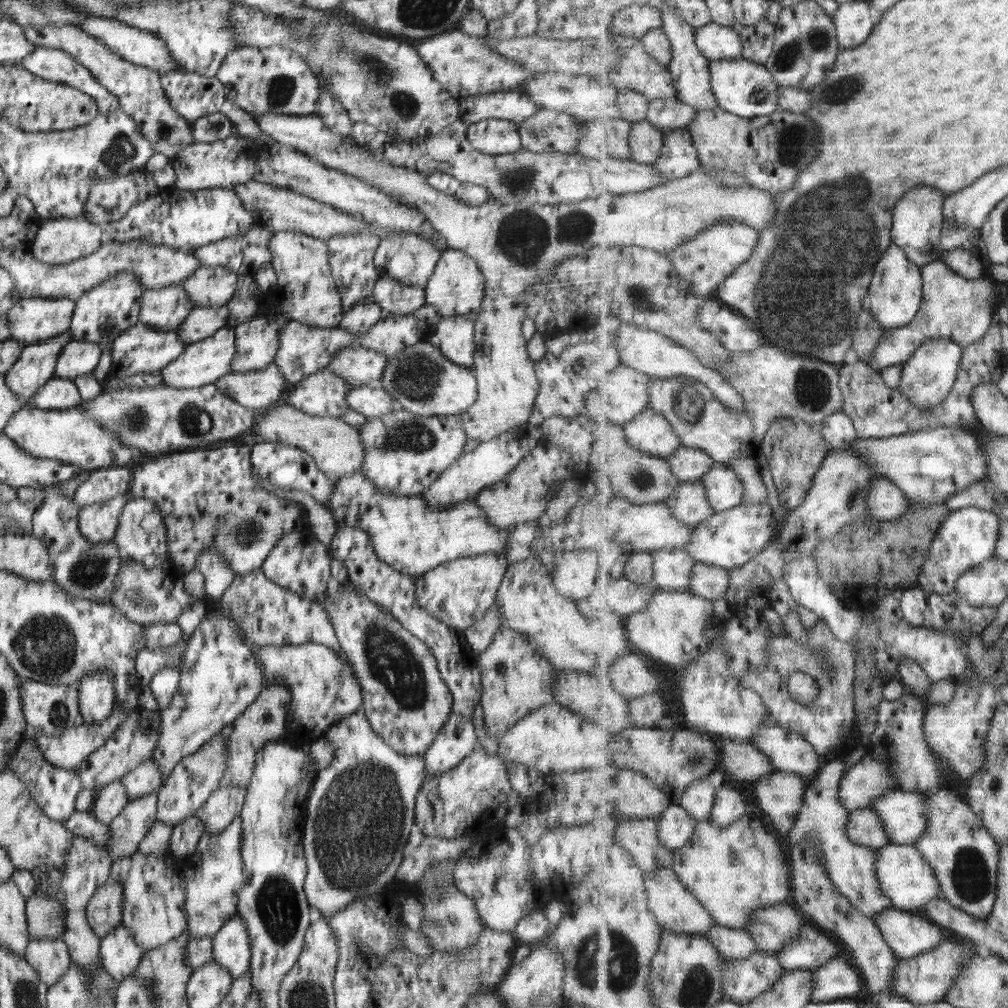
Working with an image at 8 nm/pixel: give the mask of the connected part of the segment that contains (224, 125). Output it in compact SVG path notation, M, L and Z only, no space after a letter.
M221 111L192 122L194 143L211 143L224 140L236 131L235 124Z

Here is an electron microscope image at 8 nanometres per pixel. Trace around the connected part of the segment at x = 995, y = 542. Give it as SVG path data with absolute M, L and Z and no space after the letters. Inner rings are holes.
M968 506L954 512L946 521L935 544L931 548L931 556L923 570L921 588L929 593L946 595L957 590L959 578L969 570L983 565L988 560L997 558L999 542L1003 536L1003 522L1000 514L979 506Z

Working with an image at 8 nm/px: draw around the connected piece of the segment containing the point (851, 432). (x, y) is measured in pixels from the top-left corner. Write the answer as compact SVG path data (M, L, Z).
M846 412L828 417L821 426L821 431L836 450L851 448L851 444L861 438L855 420Z

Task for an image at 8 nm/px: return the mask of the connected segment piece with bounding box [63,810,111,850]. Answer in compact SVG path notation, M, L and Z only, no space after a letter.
M75 810L70 818L64 820L63 824L75 835L87 838L90 842L104 847L104 850L109 848L109 843L111 842L111 828L109 825L100 822L90 810Z

